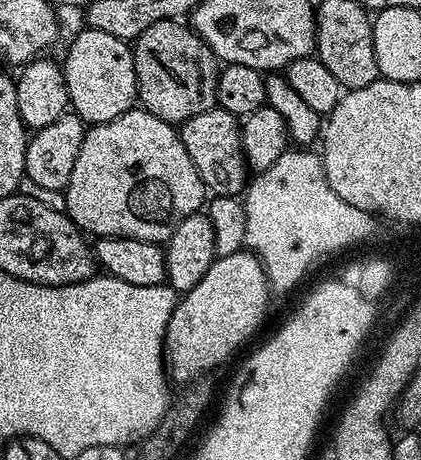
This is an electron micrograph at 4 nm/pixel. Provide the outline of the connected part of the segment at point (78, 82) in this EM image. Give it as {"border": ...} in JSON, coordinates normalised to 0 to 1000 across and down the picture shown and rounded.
{"border":[[[195,61],[166,91],[152,150],[166,211],[164,237],[197,267],[264,265],[321,228],[328,185],[318,154],[318,113],[302,85],[257,78],[257,70]]]}

